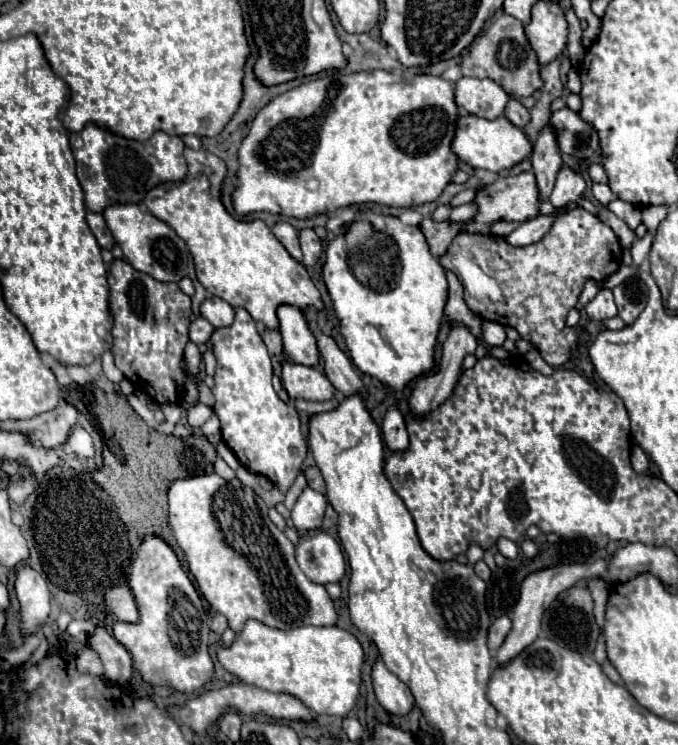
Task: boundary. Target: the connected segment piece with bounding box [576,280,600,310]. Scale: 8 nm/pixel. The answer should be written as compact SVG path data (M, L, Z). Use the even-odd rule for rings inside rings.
M588 280L586 286L584 286L584 290L582 290L582 294L580 294L580 300L578 300L576 308L582 310L582 308L596 296L596 292L600 292L600 286L598 286L594 280Z

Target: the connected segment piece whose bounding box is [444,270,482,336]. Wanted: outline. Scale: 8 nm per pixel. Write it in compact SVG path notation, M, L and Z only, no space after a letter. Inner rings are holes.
M446 272L448 284L450 284L450 294L448 294L448 304L446 304L446 318L452 318L454 324L466 324L476 336L480 336L480 316L476 316L466 304L464 304L464 288L460 280L456 278L454 272Z

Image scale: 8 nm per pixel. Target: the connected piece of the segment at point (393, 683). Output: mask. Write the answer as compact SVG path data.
M382 660L374 664L372 670L372 682L374 682L374 692L380 702L380 706L394 716L406 716L414 708L414 696L408 690L404 682L400 682L386 666Z

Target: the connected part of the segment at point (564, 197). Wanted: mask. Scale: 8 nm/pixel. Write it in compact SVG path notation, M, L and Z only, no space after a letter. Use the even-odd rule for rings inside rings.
M562 168L556 176L556 184L554 184L554 190L550 194L550 202L556 208L566 206L572 200L580 200L584 188L586 188L586 184L584 184L582 174L572 172L570 168Z

